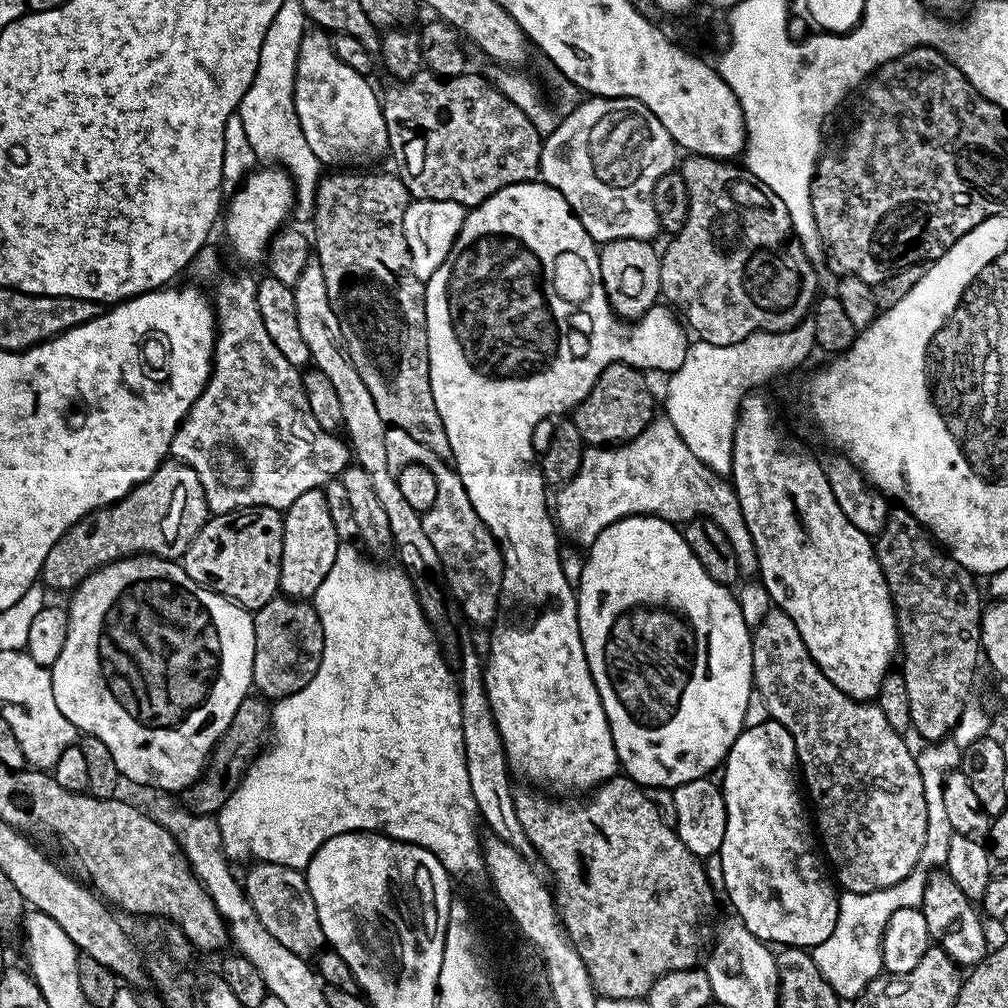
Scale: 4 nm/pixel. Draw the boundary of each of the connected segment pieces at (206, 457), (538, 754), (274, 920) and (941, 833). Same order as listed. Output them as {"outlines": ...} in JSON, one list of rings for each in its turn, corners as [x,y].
{"outlines":[[[[232,276],[224,285],[220,288],[220,293],[214,296],[214,311],[216,314],[216,349],[212,352],[212,373],[210,378],[206,382],[206,386],[202,390],[202,394],[194,402],[194,406],[190,411],[188,411],[187,416],[184,417],[183,422],[180,424],[180,428],[174,434],[172,439],[172,447],[170,449],[170,456],[173,461],[184,464],[188,468],[194,470],[194,474],[198,474],[198,482],[202,486],[202,490],[206,494],[206,502],[208,503],[209,513],[219,514],[221,512],[238,512],[241,508],[278,508],[285,509],[289,508],[294,502],[294,498],[298,498],[301,494],[306,494],[306,490],[314,490],[315,488],[323,489],[329,480],[339,477],[340,473],[344,471],[345,468],[349,467],[350,464],[350,448],[347,443],[339,435],[322,430],[318,426],[318,422],[314,422],[314,418],[310,416],[310,406],[306,402],[306,394],[304,393],[303,383],[298,379],[298,370],[290,362],[286,362],[286,357],[282,355],[282,350],[278,350],[278,346],[274,346],[274,342],[270,338],[270,334],[266,334],[266,326],[262,326],[262,318],[258,314],[258,298],[256,297],[256,286],[257,281],[255,279],[251,280],[248,276]]],[[[543,182],[506,186],[498,190],[498,194],[486,198],[467,213],[449,256],[424,285],[424,309],[428,331],[430,390],[434,394],[434,406],[438,406],[442,426],[446,426],[446,438],[450,438],[451,463],[456,473],[462,478],[462,486],[466,486],[466,494],[478,518],[482,518],[486,530],[490,530],[490,534],[496,539],[496,545],[500,548],[504,559],[504,577],[500,583],[500,605],[496,611],[496,619],[490,628],[492,641],[488,644],[489,652],[488,656],[486,652],[486,663],[484,664],[484,685],[486,686],[486,698],[490,698],[490,710],[494,710],[494,722],[498,726],[498,734],[504,743],[504,752],[508,756],[509,769],[517,777],[518,775],[525,776],[528,779],[525,781],[536,786],[547,786],[549,789],[595,789],[605,784],[610,777],[617,775],[620,760],[616,757],[614,750],[614,738],[610,734],[606,710],[602,710],[602,698],[598,698],[594,678],[586,662],[586,650],[582,646],[582,638],[578,630],[576,594],[574,586],[566,578],[564,564],[560,560],[561,537],[558,535],[556,522],[550,511],[550,496],[544,493],[546,491],[544,475],[538,467],[538,448],[536,452],[536,444],[532,439],[536,436],[536,427],[543,420],[548,420],[551,416],[563,417],[577,408],[588,397],[594,382],[598,382],[606,366],[623,364],[628,361],[633,368],[641,370],[653,368],[656,372],[664,372],[663,374],[676,372],[678,366],[686,362],[690,343],[689,329],[682,323],[681,317],[664,302],[653,304],[652,308],[646,310],[639,320],[632,323],[621,320],[613,312],[602,282],[597,241],[592,240],[590,234],[586,234],[582,222],[578,222],[566,198],[562,198],[558,190],[554,190],[549,184]]],[[[256,862],[245,876],[242,876],[244,893],[254,906],[254,914],[290,950],[305,958],[312,958],[325,947],[322,922],[318,922],[318,906],[314,898],[310,898],[308,877],[299,867],[274,862]]],[[[945,738],[924,746],[921,752],[915,753],[915,758],[926,794],[926,842],[922,846],[920,863],[914,866],[914,870],[910,870],[910,874],[906,874],[906,878],[902,878],[902,882],[889,888],[866,894],[844,892],[840,896],[838,922],[834,922],[834,931],[830,933],[830,938],[811,949],[822,978],[830,982],[830,986],[844,1002],[851,1002],[861,996],[866,986],[879,977],[876,975],[884,972],[882,934],[886,930],[886,922],[890,922],[890,914],[894,914],[894,910],[920,908],[923,905],[924,887],[930,875],[930,868],[927,868],[926,864],[944,866],[948,863],[950,838],[954,833],[950,826],[950,817],[946,815],[944,779],[949,772],[961,767],[962,749],[951,738]]]]}

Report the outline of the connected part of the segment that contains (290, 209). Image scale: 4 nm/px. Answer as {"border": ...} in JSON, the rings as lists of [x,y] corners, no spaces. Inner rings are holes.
{"border":[[[264,166],[250,173],[244,183],[231,193],[226,211],[222,216],[222,228],[228,235],[228,244],[240,260],[256,264],[268,255],[268,246],[272,237],[289,223],[294,212],[296,190],[292,177],[279,166]],[[289,216],[289,220],[288,220]]]}

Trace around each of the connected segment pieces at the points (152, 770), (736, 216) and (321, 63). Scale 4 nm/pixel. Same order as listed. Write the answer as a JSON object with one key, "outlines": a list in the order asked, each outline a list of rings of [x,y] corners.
{"outlines":[[[[128,556],[128,557],[127,557],[127,558],[126,558],[126,559],[124,559],[124,560],[115,560],[115,561],[114,561],[114,562],[110,562],[110,563],[109,563],[109,564],[107,564],[107,565],[106,565],[106,566],[102,566],[102,567],[101,567],[101,568],[100,568],[100,569],[98,569],[98,571],[97,571],[97,572],[92,572],[92,573],[91,573],[91,574],[89,574],[89,575],[88,575],[88,577],[87,577],[87,578],[86,578],[86,579],[84,579],[84,580],[83,580],[83,582],[82,582],[82,583],[81,583],[81,584],[79,584],[79,586],[77,586],[77,588],[75,588],[75,589],[74,589],[74,591],[73,591],[73,592],[72,592],[72,593],[71,593],[71,596],[70,596],[70,599],[72,599],[72,601],[70,601],[70,602],[68,602],[68,601],[67,601],[67,604],[66,604],[66,607],[67,607],[67,610],[68,610],[68,629],[67,629],[67,630],[66,630],[66,646],[62,646],[62,654],[58,654],[58,658],[57,658],[57,659],[56,659],[56,660],[55,660],[55,662],[54,662],[54,663],[53,663],[53,664],[52,664],[52,665],[50,665],[50,671],[51,671],[51,674],[52,674],[52,685],[53,685],[53,686],[54,686],[54,702],[58,702],[58,710],[62,710],[62,714],[63,714],[63,715],[64,715],[64,717],[65,717],[65,718],[66,718],[66,719],[68,719],[68,721],[69,721],[69,722],[71,722],[71,723],[72,723],[72,724],[73,724],[73,726],[75,726],[75,728],[76,728],[76,731],[77,731],[77,733],[80,733],[80,734],[83,734],[83,735],[86,735],[86,736],[93,736],[93,737],[94,737],[94,738],[98,738],[98,739],[99,739],[99,740],[101,740],[101,741],[102,741],[102,742],[106,742],[106,747],[107,747],[107,748],[108,748],[108,749],[110,749],[110,754],[111,754],[111,755],[112,755],[112,757],[114,757],[114,762],[115,762],[115,764],[117,764],[117,766],[118,766],[118,770],[119,770],[119,771],[120,771],[120,775],[121,775],[121,777],[123,777],[123,779],[124,779],[124,780],[125,780],[125,781],[127,781],[127,783],[128,783],[128,780],[129,780],[129,782],[130,782],[130,783],[132,783],[132,784],[145,784],[145,786],[146,786],[146,787],[148,787],[148,788],[156,788],[156,789],[152,789],[152,790],[159,790],[159,791],[160,791],[160,792],[161,792],[161,793],[164,793],[164,794],[180,794],[180,793],[183,793],[183,791],[184,791],[184,789],[185,789],[185,788],[189,788],[189,787],[190,787],[190,785],[192,785],[192,784],[193,784],[193,783],[194,783],[194,782],[195,782],[195,781],[196,781],[196,780],[197,780],[197,779],[198,779],[198,778],[199,778],[199,776],[200,776],[200,774],[201,774],[201,772],[203,772],[203,771],[204,771],[204,766],[205,766],[205,764],[207,764],[207,763],[208,763],[208,755],[210,755],[210,753],[212,753],[212,748],[213,748],[213,746],[214,746],[214,745],[216,745],[216,743],[217,743],[217,742],[219,742],[219,740],[220,740],[220,735],[222,735],[222,733],[223,733],[223,732],[224,732],[224,731],[226,731],[226,729],[228,729],[228,728],[229,728],[229,726],[230,726],[230,718],[234,718],[234,710],[238,710],[238,706],[239,706],[239,705],[240,705],[240,704],[241,704],[241,702],[242,702],[242,701],[244,701],[244,699],[246,699],[246,698],[247,698],[247,697],[248,697],[248,695],[249,695],[249,694],[250,694],[250,689],[251,689],[251,688],[252,688],[252,667],[253,667],[253,666],[254,666],[254,622],[253,622],[253,621],[252,621],[252,618],[253,618],[253,613],[252,613],[252,612],[251,612],[251,611],[249,611],[249,609],[247,609],[247,608],[241,608],[241,607],[240,607],[240,605],[239,605],[239,604],[235,604],[235,602],[233,602],[233,601],[232,601],[232,600],[227,600],[227,599],[226,599],[226,597],[225,597],[225,596],[223,596],[223,595],[222,595],[222,594],[218,594],[218,593],[217,593],[217,592],[211,592],[211,591],[210,591],[210,590],[209,590],[209,589],[208,589],[208,588],[204,588],[204,587],[202,587],[202,586],[201,586],[201,584],[199,584],[199,583],[198,583],[198,582],[194,582],[194,578],[190,578],[190,574],[186,574],[186,570],[185,570],[185,569],[184,569],[184,565],[183,565],[183,563],[180,563],[180,562],[177,562],[177,561],[175,561],[175,560],[163,560],[163,559],[162,559],[162,558],[158,558],[158,557],[157,557],[157,556]]],[[[695,154],[689,155],[687,159],[685,164],[683,161],[679,165],[678,171],[682,174],[682,178],[686,182],[686,190],[690,194],[690,210],[686,214],[686,222],[682,226],[682,230],[669,239],[672,241],[669,242],[668,249],[663,249],[660,258],[661,297],[679,313],[683,323],[695,335],[696,332],[700,335],[697,337],[703,343],[714,346],[730,346],[734,342],[742,342],[756,332],[785,332],[798,327],[803,320],[809,319],[812,306],[818,299],[818,291],[816,292],[818,268],[817,265],[810,262],[810,258],[806,258],[806,250],[802,250],[802,242],[796,236],[794,226],[790,222],[790,214],[786,214],[786,205],[782,202],[782,198],[778,198],[778,194],[774,194],[774,190],[770,190],[770,186],[754,179],[743,167],[735,168],[735,163],[727,160],[715,160],[713,156]]],[[[305,31],[296,63],[294,110],[306,143],[321,165],[360,166],[363,160],[376,160],[388,152],[382,100],[368,83],[369,77],[350,70],[342,58],[334,56],[332,36],[327,31]]]]}

